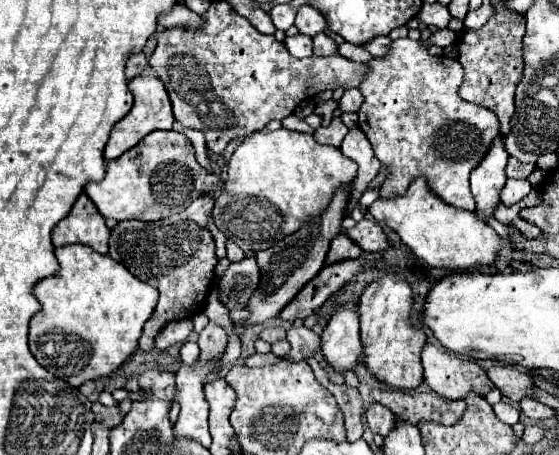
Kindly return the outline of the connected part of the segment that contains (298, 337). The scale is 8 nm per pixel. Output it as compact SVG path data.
M290 326L288 330L288 342L292 346L290 354L286 356L290 362L300 362L300 360L306 360L310 356L314 356L320 348L320 336L304 326L300 328L294 328Z

